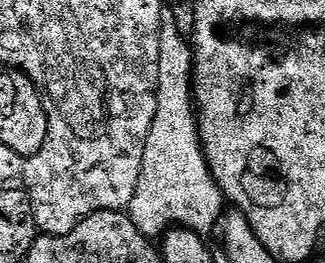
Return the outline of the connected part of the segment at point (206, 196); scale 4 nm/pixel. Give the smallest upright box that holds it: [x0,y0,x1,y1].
[129,17,225,237]

